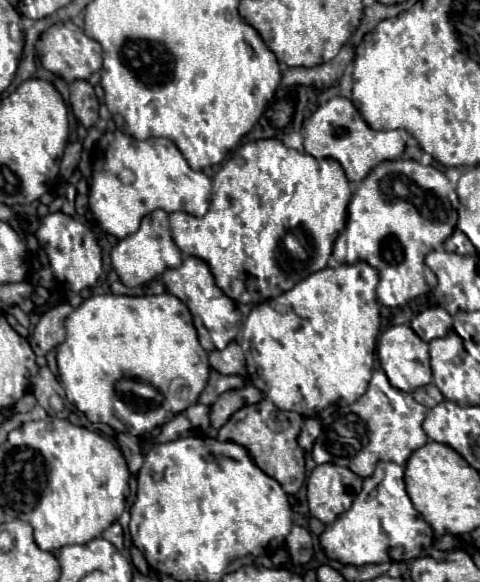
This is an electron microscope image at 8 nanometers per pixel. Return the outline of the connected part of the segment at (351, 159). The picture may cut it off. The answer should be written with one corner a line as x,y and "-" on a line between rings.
334,96
303,122
302,136
304,136
304,150
314,158
334,158
342,164
346,178
350,182
360,182
366,174
384,160
396,160
404,152
404,144
408,140
406,130
388,130
388,132
374,132
358,114
356,106
344,98

